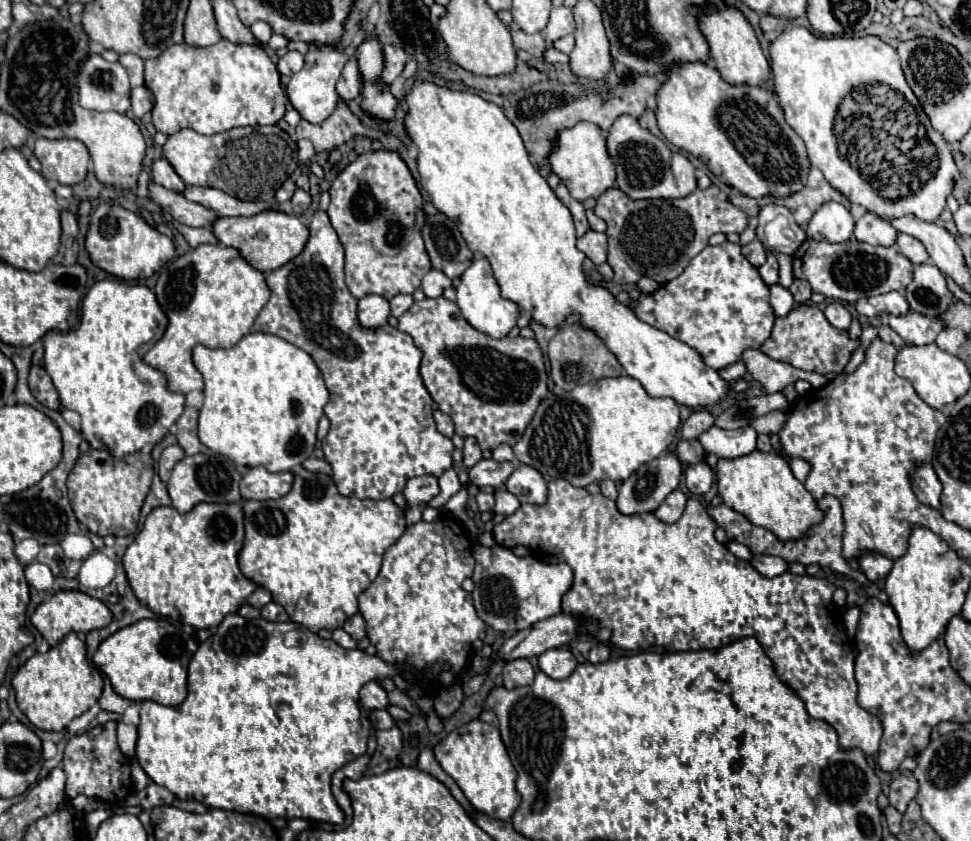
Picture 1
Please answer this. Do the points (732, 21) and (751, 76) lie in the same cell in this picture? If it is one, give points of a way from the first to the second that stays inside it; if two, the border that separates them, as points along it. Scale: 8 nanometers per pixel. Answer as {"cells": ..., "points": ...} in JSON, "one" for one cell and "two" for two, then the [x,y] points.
{"cells":"one","points":[[753,72]]}

